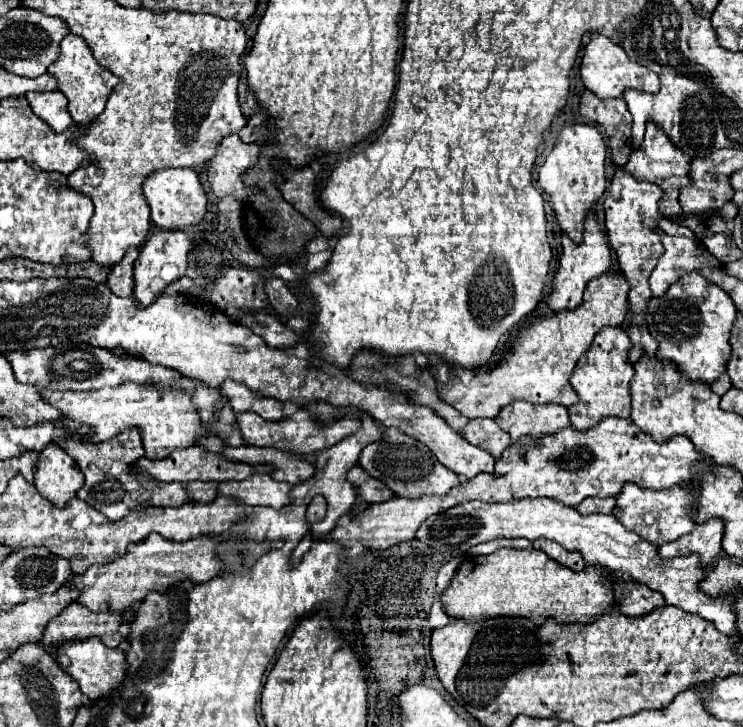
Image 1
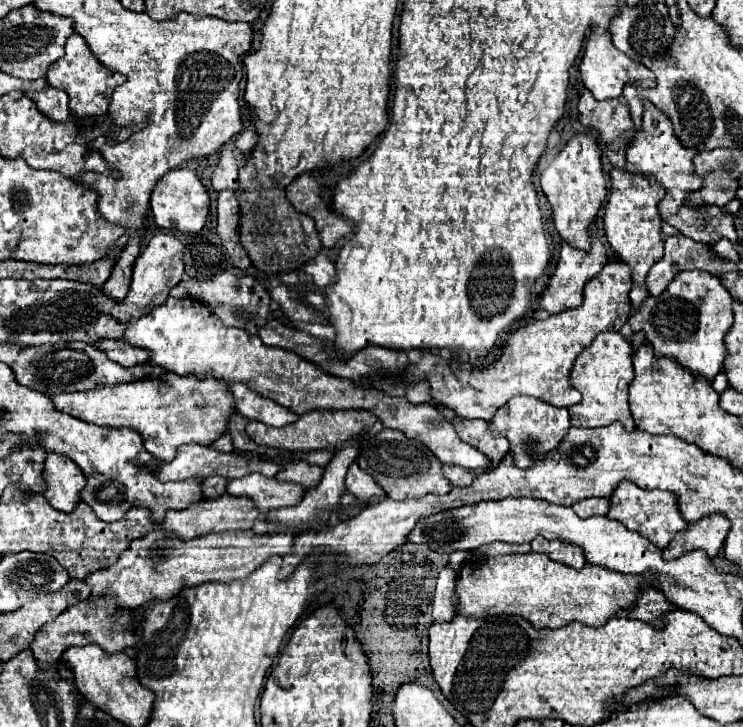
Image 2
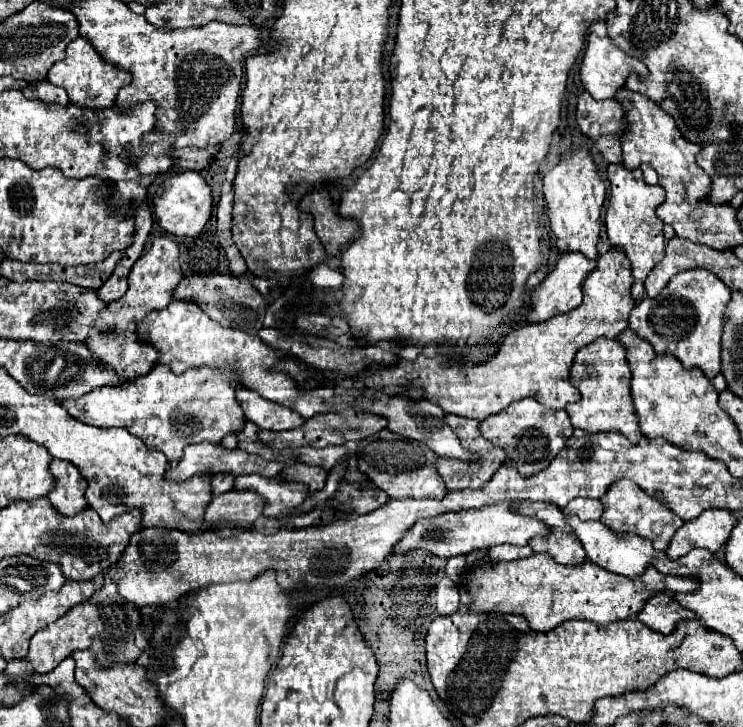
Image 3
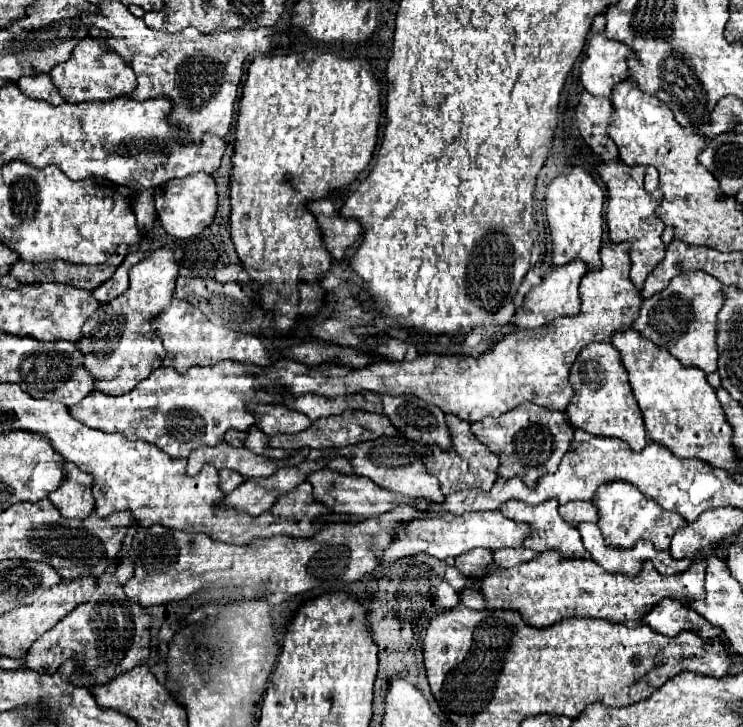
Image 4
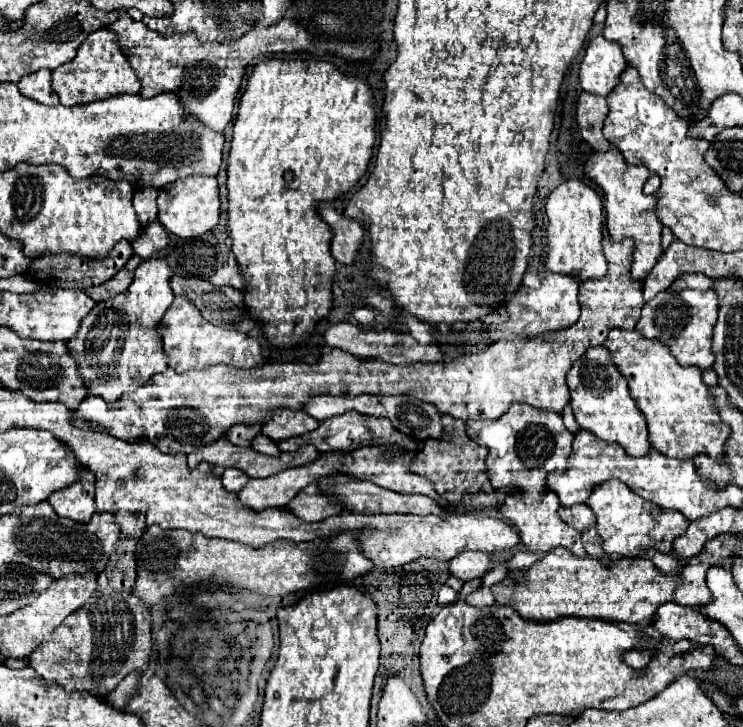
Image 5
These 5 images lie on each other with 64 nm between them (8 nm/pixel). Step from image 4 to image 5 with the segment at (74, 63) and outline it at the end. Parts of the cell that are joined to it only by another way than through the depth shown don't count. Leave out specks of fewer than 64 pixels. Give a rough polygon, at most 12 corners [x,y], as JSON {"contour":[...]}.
{"contour":[[102,28],[52,70],[64,106],[138,94],[116,36]]}

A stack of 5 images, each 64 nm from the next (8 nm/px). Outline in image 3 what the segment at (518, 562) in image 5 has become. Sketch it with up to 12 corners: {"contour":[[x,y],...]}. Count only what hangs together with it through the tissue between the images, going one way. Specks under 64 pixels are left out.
{"contour":[[494,546],[492,560],[518,560],[532,556],[530,546]]}

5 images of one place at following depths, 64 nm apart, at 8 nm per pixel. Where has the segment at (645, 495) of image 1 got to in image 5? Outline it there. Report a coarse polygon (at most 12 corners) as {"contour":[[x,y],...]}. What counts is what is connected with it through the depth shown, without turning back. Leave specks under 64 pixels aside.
{"contour":[[624,482],[586,504],[610,554],[670,552],[688,520],[642,502]]}

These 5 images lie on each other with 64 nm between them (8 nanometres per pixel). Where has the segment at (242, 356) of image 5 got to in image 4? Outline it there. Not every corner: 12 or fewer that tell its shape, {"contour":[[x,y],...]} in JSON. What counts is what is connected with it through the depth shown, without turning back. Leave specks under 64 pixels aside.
{"contour":[[174,298],[152,330],[184,374],[220,360],[268,366],[258,336]]}

